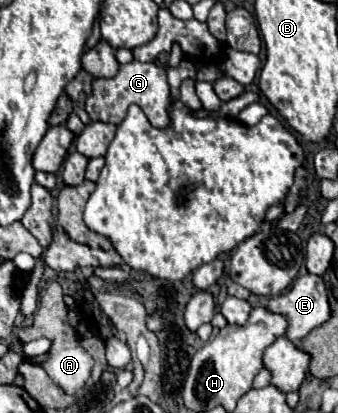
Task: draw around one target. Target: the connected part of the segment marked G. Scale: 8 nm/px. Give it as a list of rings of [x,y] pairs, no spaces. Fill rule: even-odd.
[[[132,60],[120,66],[120,72],[114,78],[96,78],[92,84],[92,94],[86,100],[86,112],[92,122],[110,122],[120,124],[128,112],[130,104],[138,104],[154,128],[170,126],[170,86],[166,80],[166,68],[156,62],[138,62]]]

